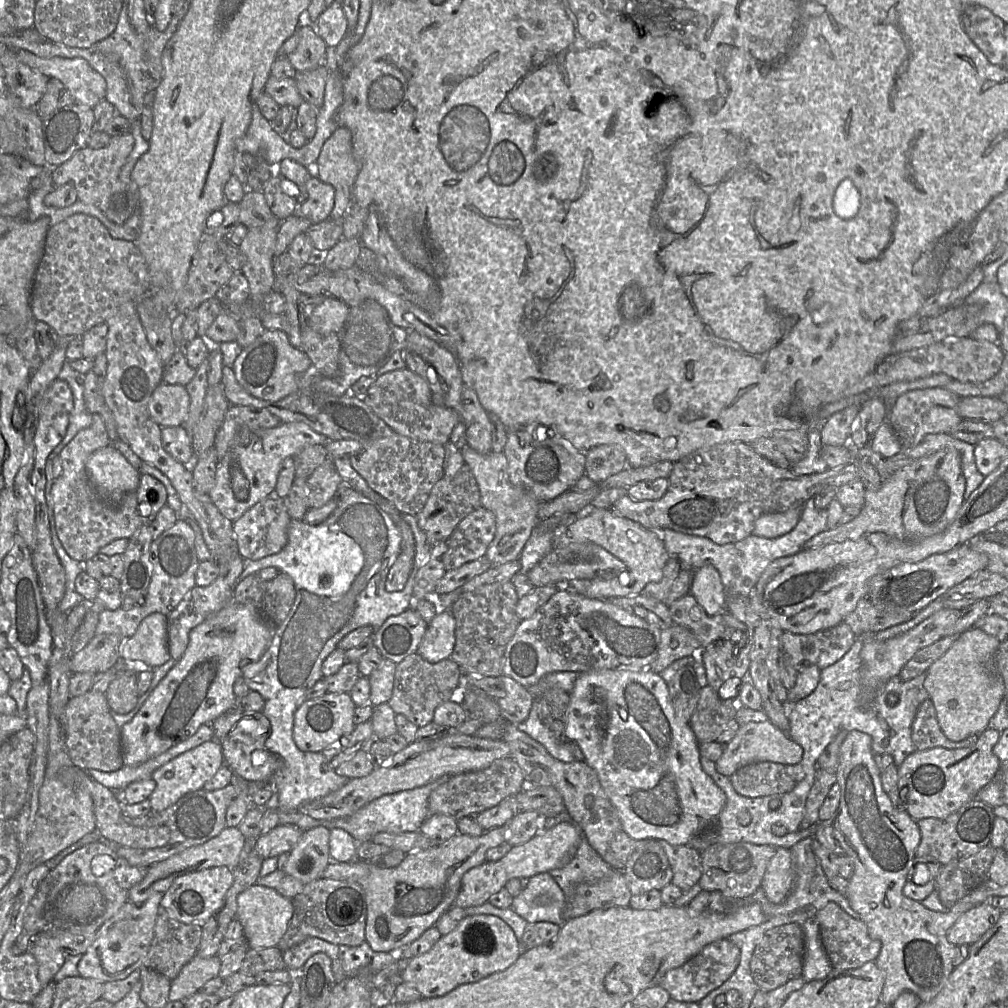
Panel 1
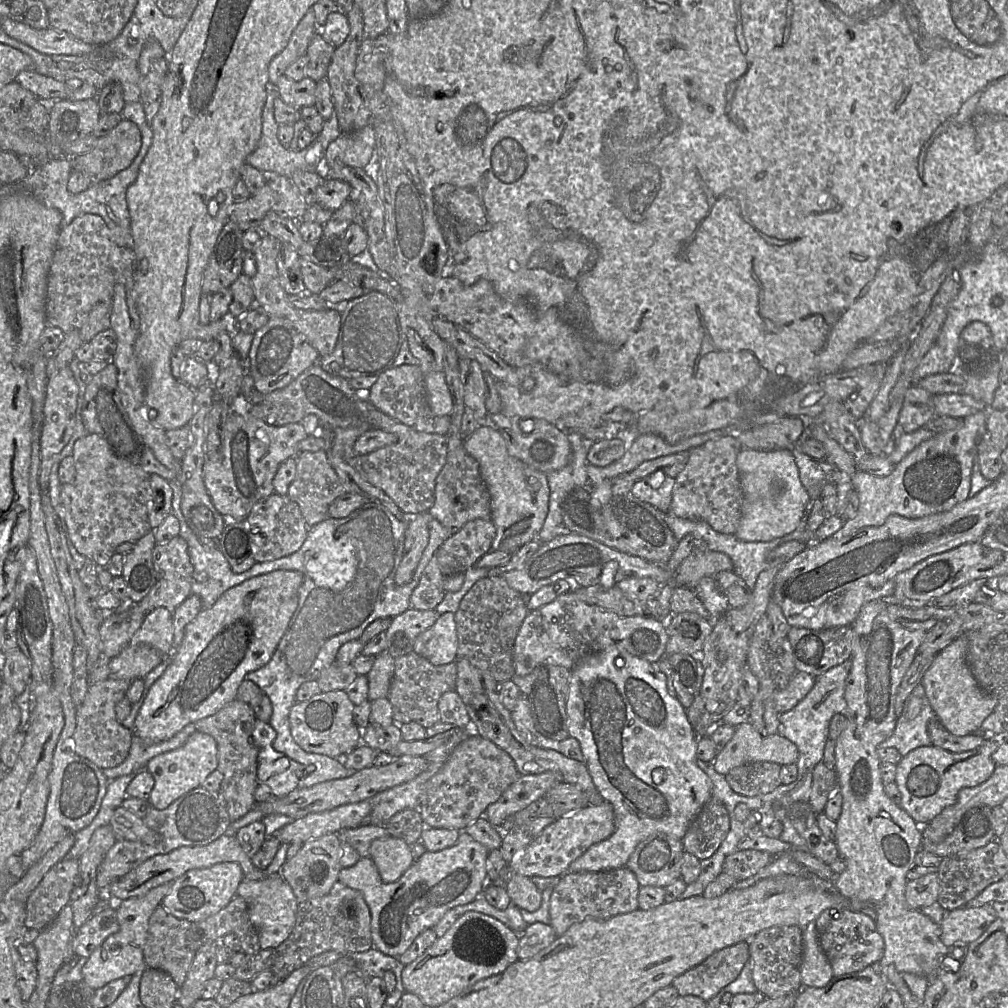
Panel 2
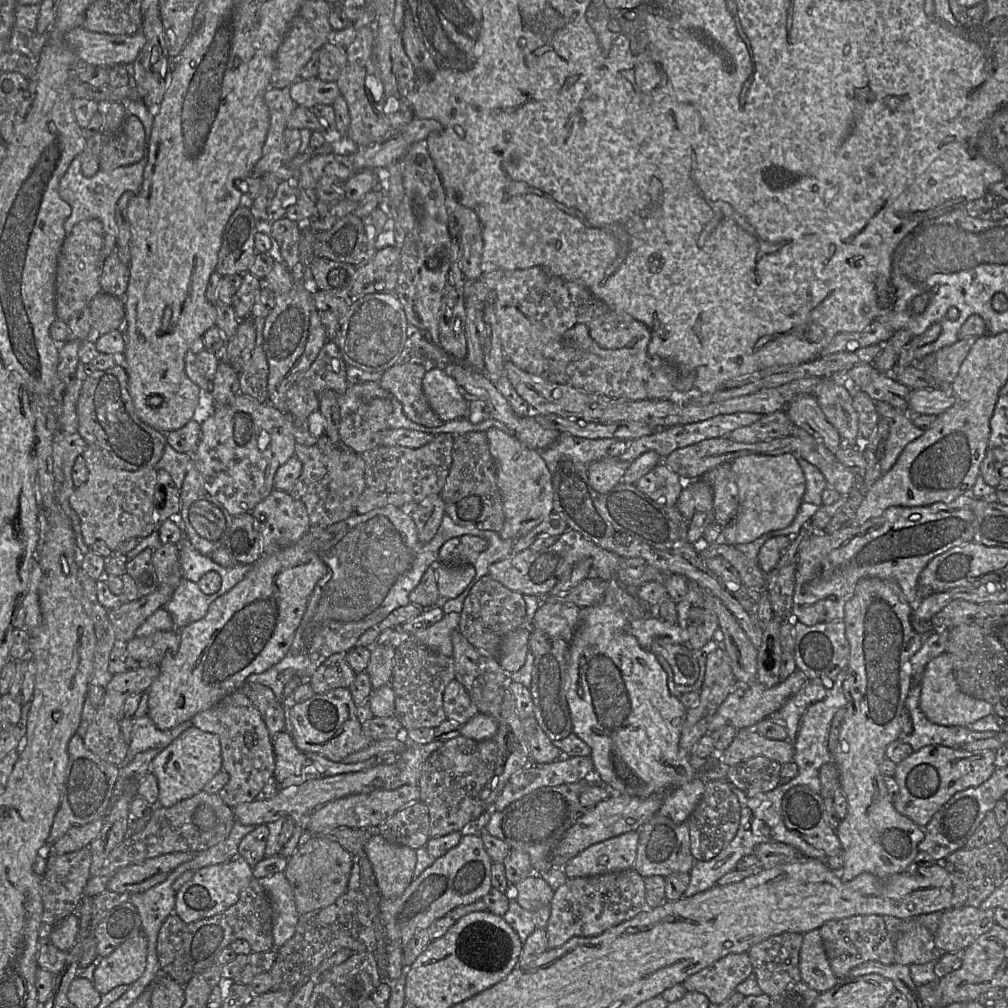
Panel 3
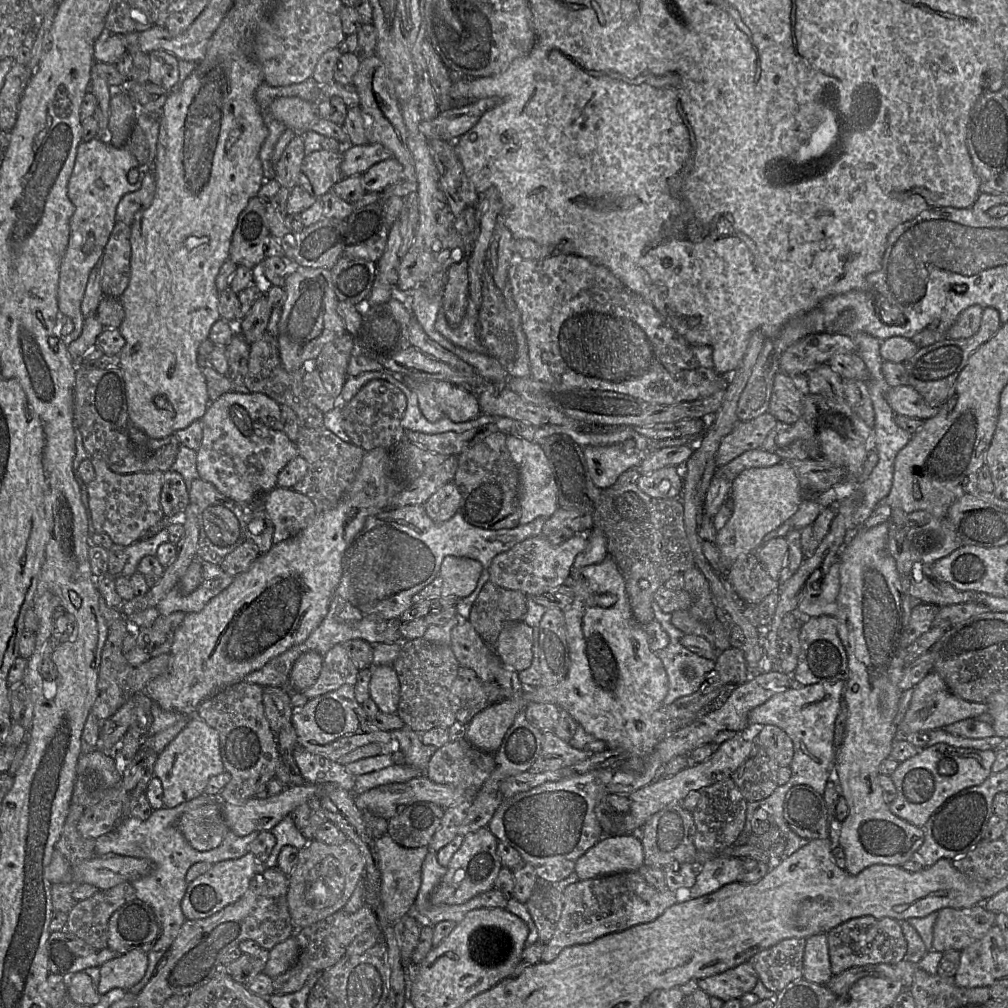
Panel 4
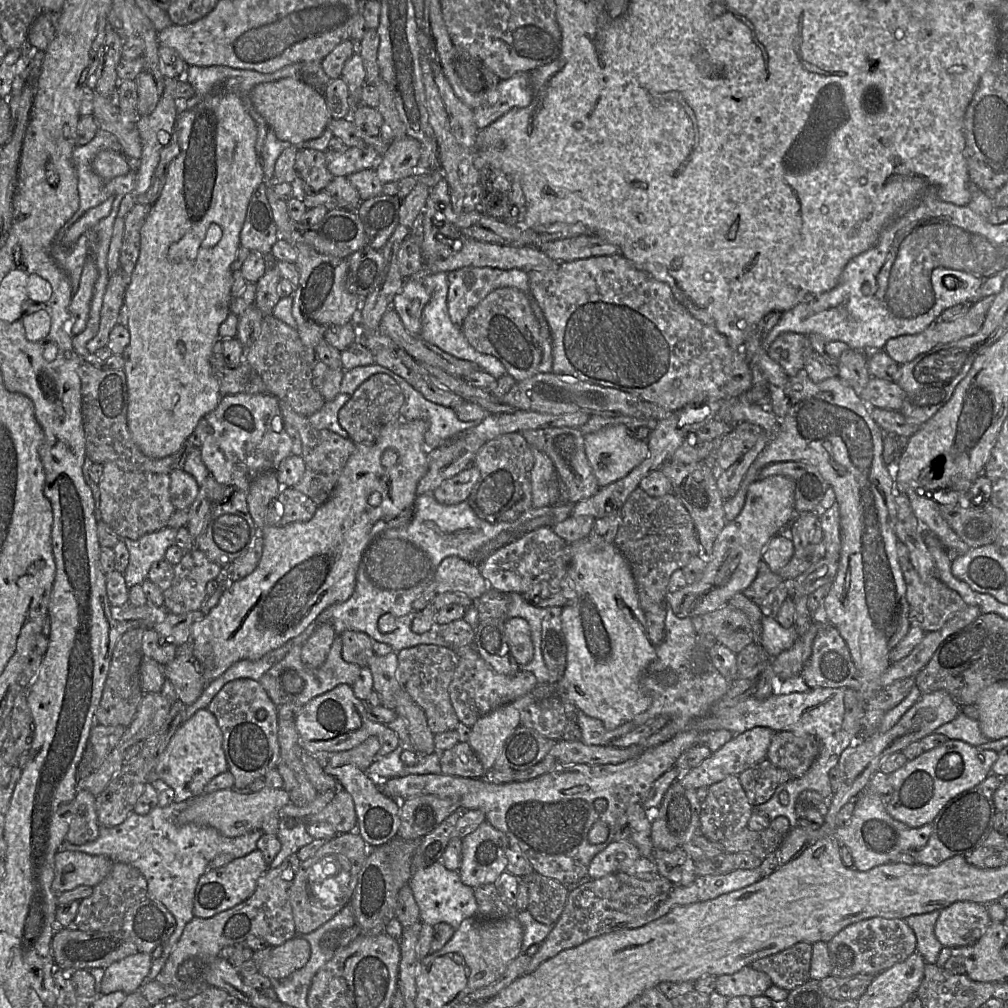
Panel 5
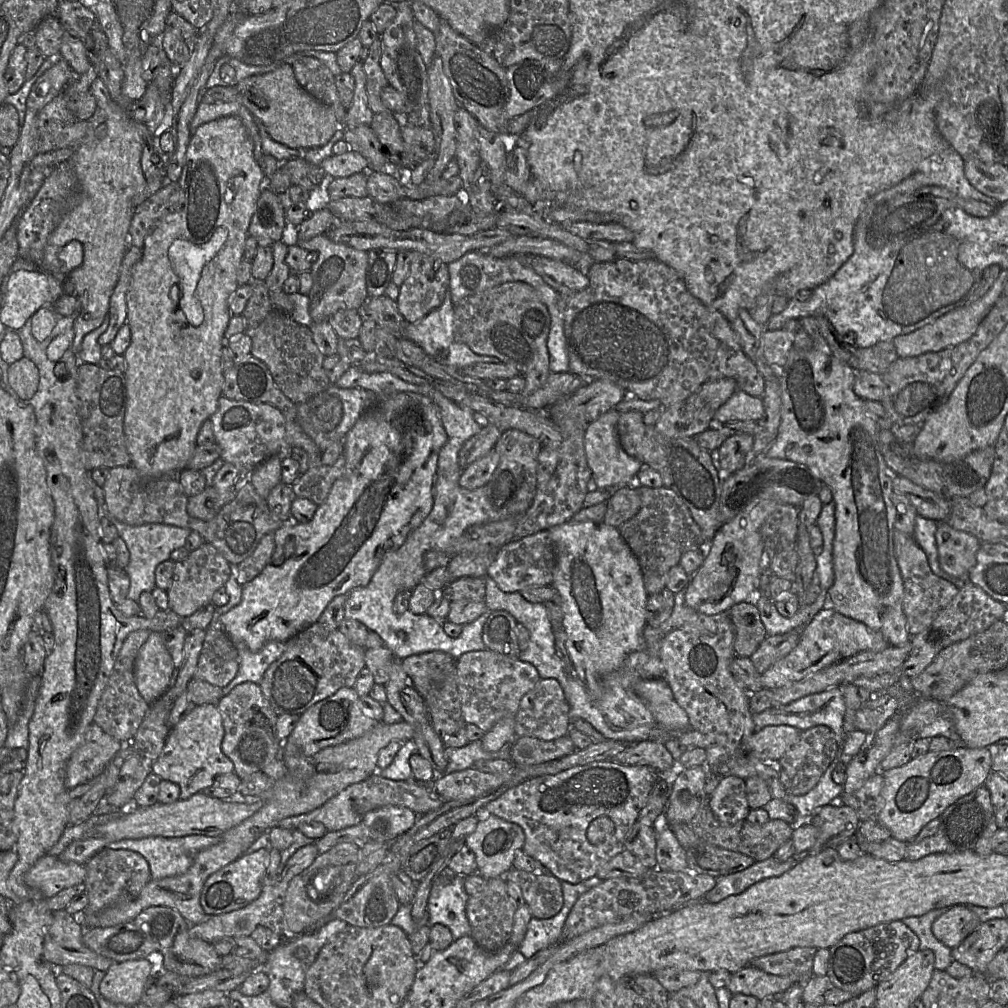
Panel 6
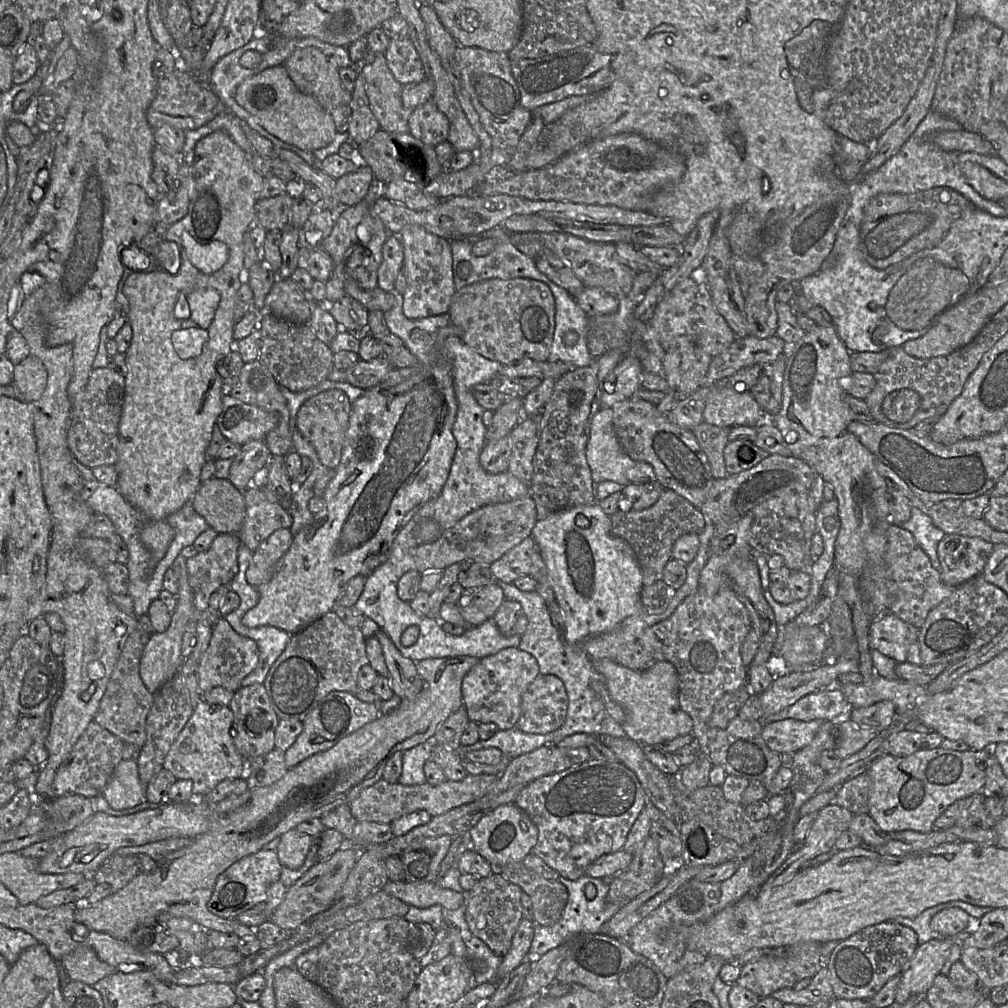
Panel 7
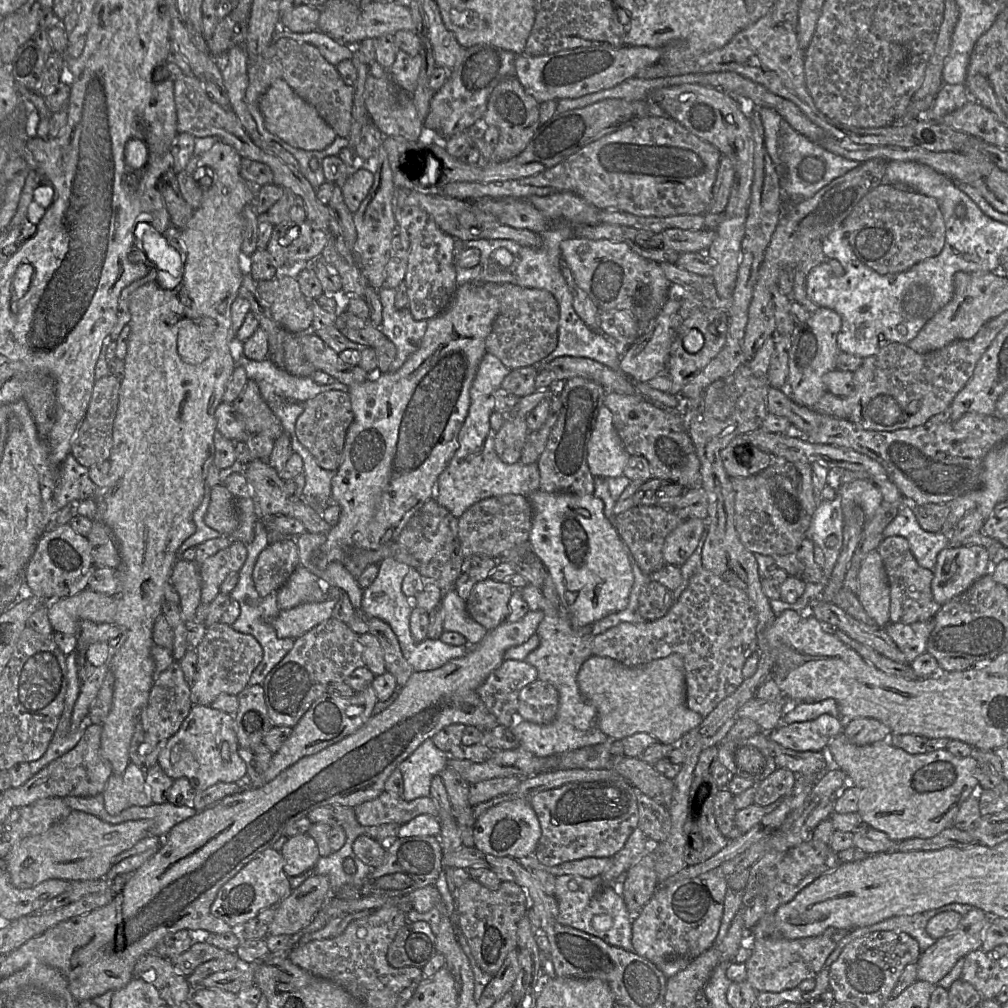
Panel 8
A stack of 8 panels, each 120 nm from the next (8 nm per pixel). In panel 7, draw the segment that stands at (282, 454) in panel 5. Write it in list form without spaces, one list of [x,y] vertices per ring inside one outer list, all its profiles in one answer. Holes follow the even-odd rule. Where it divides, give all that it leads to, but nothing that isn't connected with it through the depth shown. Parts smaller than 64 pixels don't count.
[[[229,392],[222,396],[222,411],[216,425],[227,441],[243,446],[252,440],[264,440],[277,427],[279,414],[243,403]]]

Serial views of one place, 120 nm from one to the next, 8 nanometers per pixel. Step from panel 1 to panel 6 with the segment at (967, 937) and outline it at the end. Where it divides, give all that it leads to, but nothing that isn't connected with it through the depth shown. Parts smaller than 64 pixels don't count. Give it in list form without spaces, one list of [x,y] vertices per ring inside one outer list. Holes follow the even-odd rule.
[[[958,904],[932,923],[932,933],[942,944],[954,949],[959,946],[981,924],[978,916],[968,906]]]

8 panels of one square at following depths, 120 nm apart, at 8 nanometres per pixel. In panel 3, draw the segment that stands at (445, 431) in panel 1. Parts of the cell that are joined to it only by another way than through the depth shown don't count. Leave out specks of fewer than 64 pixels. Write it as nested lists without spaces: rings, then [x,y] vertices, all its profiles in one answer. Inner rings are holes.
[[[411,362],[396,364],[382,374],[379,385],[401,403],[407,418],[419,425],[435,428],[444,422],[431,409],[423,391],[427,367]]]

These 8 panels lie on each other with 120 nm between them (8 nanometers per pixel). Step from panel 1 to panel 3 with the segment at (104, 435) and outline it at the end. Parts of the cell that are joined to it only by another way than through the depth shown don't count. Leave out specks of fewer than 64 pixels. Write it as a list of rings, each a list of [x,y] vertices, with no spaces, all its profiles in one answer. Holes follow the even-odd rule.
[[[88,446],[81,456],[88,469],[88,478],[70,495],[69,505],[79,517],[82,538],[87,546],[103,541],[114,551],[126,540],[146,537],[157,531],[160,522],[154,515],[158,472],[155,468],[136,471],[113,468],[106,463],[97,446]]]

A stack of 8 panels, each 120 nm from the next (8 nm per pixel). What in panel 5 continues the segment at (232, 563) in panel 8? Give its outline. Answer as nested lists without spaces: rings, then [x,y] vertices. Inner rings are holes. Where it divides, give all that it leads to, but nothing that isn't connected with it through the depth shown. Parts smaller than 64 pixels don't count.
[[[194,547],[186,551],[181,561],[174,566],[174,577],[171,587],[165,592],[164,608],[167,613],[182,614],[185,612],[200,610],[206,599],[206,585],[215,580],[223,571],[223,568],[212,562],[198,548]]]

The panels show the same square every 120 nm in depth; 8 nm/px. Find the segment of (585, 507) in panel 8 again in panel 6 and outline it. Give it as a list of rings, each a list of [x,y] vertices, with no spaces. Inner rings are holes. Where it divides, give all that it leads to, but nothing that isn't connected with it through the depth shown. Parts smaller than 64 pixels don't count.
[[[569,521],[548,529],[554,545],[556,563],[553,572],[553,588],[562,600],[563,628],[566,633],[566,649],[574,671],[591,698],[602,694],[602,678],[619,669],[632,652],[645,646],[643,631],[646,622],[647,593],[637,557],[617,528],[604,522]]]

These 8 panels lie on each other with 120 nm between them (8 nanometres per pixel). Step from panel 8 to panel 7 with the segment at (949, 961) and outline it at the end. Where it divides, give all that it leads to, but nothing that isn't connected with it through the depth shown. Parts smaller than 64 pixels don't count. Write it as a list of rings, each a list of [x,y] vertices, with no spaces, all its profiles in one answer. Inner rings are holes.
[[[964,932],[956,938],[933,939],[919,945],[900,972],[901,979],[895,994],[895,1002],[903,1004],[911,997],[925,997],[949,958],[954,942],[960,942],[962,945],[962,939],[965,939],[966,934],[967,932]]]

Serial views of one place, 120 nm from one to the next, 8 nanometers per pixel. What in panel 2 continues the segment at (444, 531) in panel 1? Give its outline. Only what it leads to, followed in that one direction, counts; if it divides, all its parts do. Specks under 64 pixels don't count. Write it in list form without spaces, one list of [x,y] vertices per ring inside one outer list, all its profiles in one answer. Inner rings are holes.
[[[464,448],[449,451],[447,460],[436,478],[435,500],[428,512],[452,534],[475,519],[491,520],[491,498],[481,477],[479,464]]]

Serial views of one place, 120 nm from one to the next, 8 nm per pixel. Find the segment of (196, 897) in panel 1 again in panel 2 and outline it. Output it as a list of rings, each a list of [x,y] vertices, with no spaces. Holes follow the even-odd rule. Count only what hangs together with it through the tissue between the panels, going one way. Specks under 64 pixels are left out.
[[[224,862],[208,868],[192,869],[172,882],[170,892],[164,897],[162,904],[165,909],[179,919],[191,923],[201,922],[217,914],[235,897],[244,875],[239,864]]]

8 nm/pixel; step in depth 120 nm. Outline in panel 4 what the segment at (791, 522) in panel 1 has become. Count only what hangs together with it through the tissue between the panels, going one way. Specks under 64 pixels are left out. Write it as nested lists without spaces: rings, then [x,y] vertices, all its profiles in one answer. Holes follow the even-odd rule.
[[[781,461],[769,467],[744,470],[732,481],[731,497],[732,514],[716,534],[721,568],[724,571],[727,571],[740,556],[751,554],[766,534],[779,528],[797,512],[803,501],[798,477],[788,461]]]

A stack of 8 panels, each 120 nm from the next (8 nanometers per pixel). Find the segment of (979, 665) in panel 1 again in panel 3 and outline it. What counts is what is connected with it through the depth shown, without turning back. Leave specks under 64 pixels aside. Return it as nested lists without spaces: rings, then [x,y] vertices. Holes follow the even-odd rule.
[[[944,652],[926,665],[920,680],[920,708],[927,719],[943,726],[964,726],[994,713],[994,707],[987,701],[973,698],[959,688],[949,655]]]

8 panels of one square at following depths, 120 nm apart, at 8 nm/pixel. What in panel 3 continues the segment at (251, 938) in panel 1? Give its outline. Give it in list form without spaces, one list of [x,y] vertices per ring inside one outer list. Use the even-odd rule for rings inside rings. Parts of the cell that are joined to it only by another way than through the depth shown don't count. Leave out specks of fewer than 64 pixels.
[[[283,872],[258,879],[266,890],[273,909],[273,948],[280,948],[292,938],[299,919],[295,897]]]

